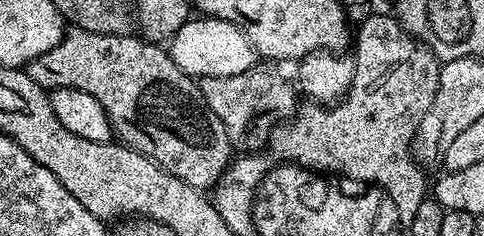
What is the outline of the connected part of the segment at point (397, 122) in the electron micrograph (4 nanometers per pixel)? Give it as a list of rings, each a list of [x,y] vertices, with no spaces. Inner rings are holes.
[[[367,16],[359,33],[354,33],[353,48],[353,80],[346,96],[342,100],[328,106],[318,102],[303,102],[298,105],[294,116],[286,122],[270,129],[269,134],[275,137],[275,148],[299,148],[295,156],[303,160],[303,164],[319,164],[319,168],[347,168],[347,172],[355,172],[355,176],[379,176],[387,188],[391,188],[391,196],[399,200],[399,212],[403,212],[403,220],[413,220],[413,213],[425,198],[429,188],[429,180],[423,177],[424,169],[416,164],[411,155],[411,140],[415,136],[415,127],[419,119],[429,110],[439,85],[441,61],[415,39],[411,33],[400,26],[398,19],[391,16]]]

